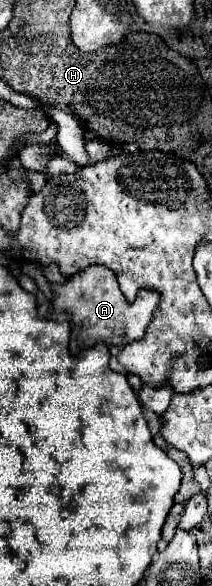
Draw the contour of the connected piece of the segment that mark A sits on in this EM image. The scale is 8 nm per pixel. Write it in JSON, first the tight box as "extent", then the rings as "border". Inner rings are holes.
{"extent":[53,265,161,355],"border":[[[91,265],[83,273],[73,275],[63,285],[53,285],[53,311],[69,311],[73,315],[73,333],[71,333],[71,353],[77,355],[79,351],[93,347],[97,341],[103,341],[105,345],[117,345],[123,347],[127,343],[143,339],[143,333],[147,331],[147,325],[153,321],[155,309],[159,309],[161,295],[153,289],[139,289],[135,301],[127,301],[127,297],[121,293],[117,277],[111,269],[103,265]],[[77,337],[77,347],[75,347]]]}

